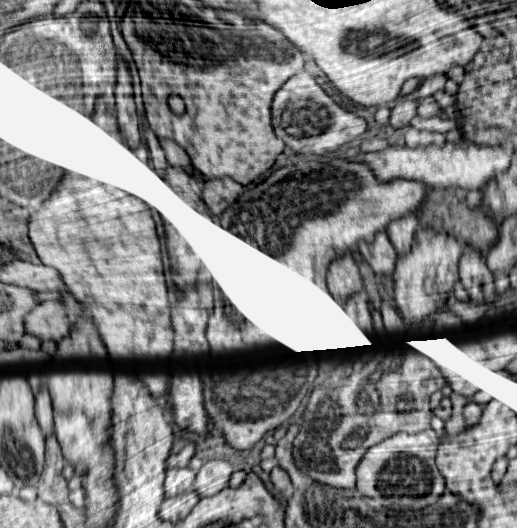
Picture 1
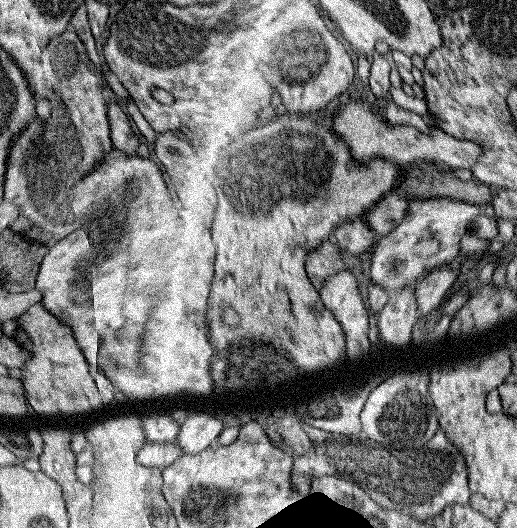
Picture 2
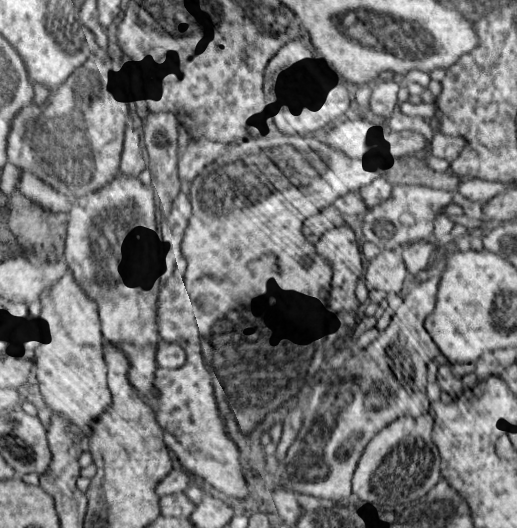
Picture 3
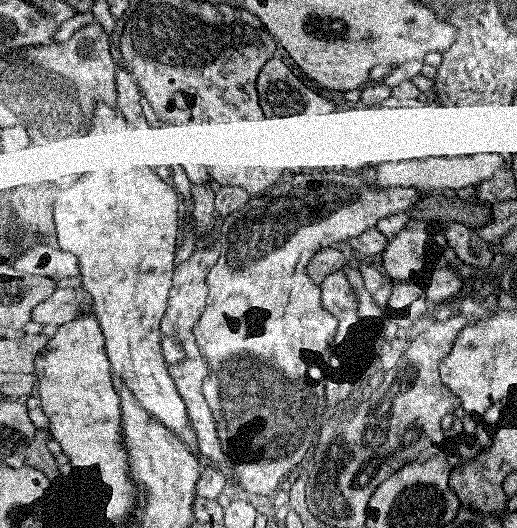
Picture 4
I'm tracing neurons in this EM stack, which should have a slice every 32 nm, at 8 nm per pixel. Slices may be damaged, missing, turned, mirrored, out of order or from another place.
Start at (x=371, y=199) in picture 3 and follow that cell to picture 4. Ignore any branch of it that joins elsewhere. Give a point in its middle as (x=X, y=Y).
(x=389, y=226)

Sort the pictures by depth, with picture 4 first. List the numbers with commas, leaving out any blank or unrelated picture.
4, 1, 2, 3

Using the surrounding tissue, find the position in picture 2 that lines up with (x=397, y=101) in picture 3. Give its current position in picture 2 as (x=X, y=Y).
(x=390, y=85)

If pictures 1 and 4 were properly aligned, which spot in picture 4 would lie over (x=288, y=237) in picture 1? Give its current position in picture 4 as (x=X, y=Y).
(x=280, y=239)

